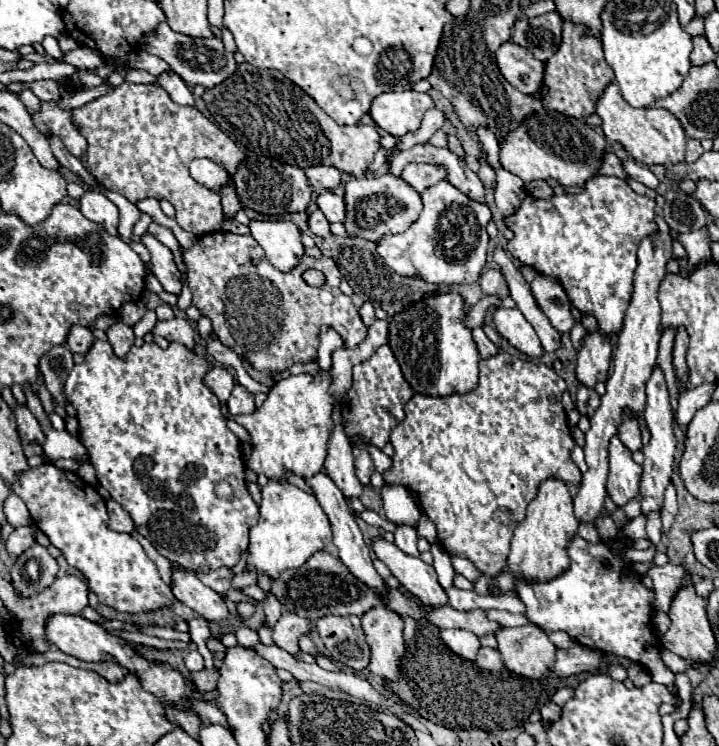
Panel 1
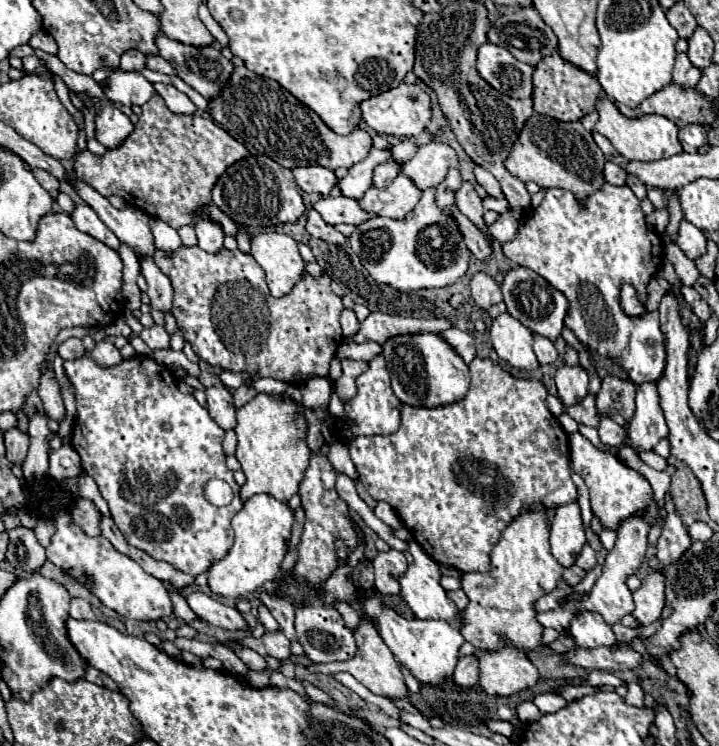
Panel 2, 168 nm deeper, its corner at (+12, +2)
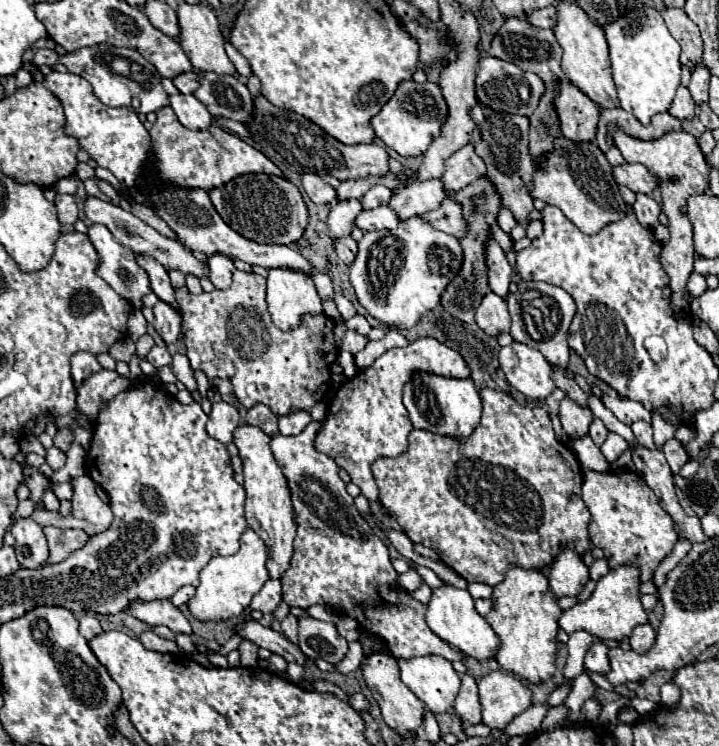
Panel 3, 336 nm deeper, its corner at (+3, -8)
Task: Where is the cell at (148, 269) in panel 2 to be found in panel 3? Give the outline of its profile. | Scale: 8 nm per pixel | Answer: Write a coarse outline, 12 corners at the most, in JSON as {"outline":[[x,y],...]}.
{"outline":[[165,302],[153,308],[155,330],[167,346],[181,338],[181,314]]}

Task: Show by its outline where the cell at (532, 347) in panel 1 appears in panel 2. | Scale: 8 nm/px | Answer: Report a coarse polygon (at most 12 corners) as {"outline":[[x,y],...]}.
{"outline":[[508,312],[492,320],[490,340],[510,366],[534,370],[532,332]]}

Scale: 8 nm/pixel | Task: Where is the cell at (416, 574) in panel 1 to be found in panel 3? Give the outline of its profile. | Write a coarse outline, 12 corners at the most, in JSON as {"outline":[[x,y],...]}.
{"outline":[[433,590],[425,618],[439,638],[489,662],[499,636],[467,590]]}

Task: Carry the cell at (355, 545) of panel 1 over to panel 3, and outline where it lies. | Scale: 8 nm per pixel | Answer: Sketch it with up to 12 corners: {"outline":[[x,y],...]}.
{"outline":[[441,656],[399,660],[403,684],[433,714],[453,708],[459,676]]}

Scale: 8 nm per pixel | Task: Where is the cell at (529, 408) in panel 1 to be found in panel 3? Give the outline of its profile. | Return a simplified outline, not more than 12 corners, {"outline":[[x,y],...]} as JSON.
{"outline":[[481,390],[475,432],[411,430],[381,504],[467,582],[591,548],[549,414]]}

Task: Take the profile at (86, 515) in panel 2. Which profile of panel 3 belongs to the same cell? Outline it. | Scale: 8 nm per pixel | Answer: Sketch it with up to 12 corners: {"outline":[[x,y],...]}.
{"outline":[[45,526],[49,564],[63,562],[89,540],[83,530]]}

